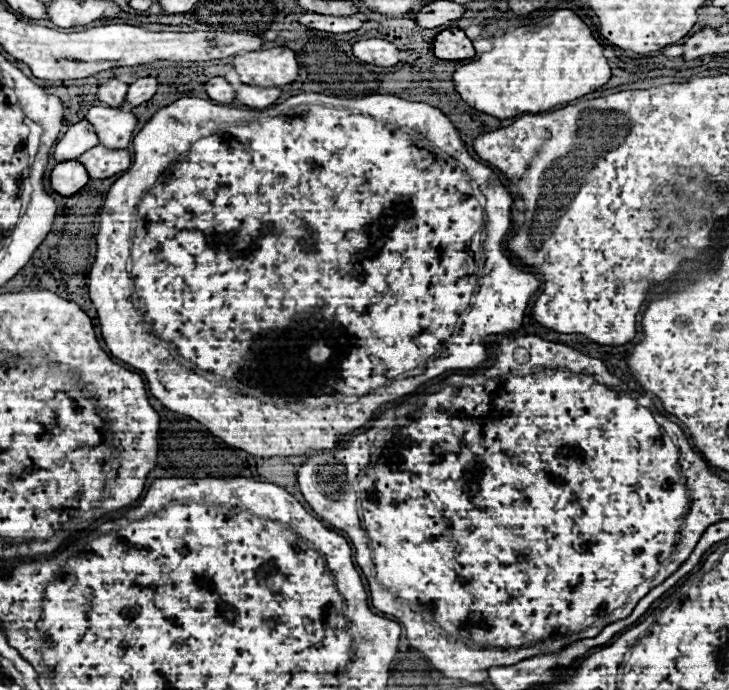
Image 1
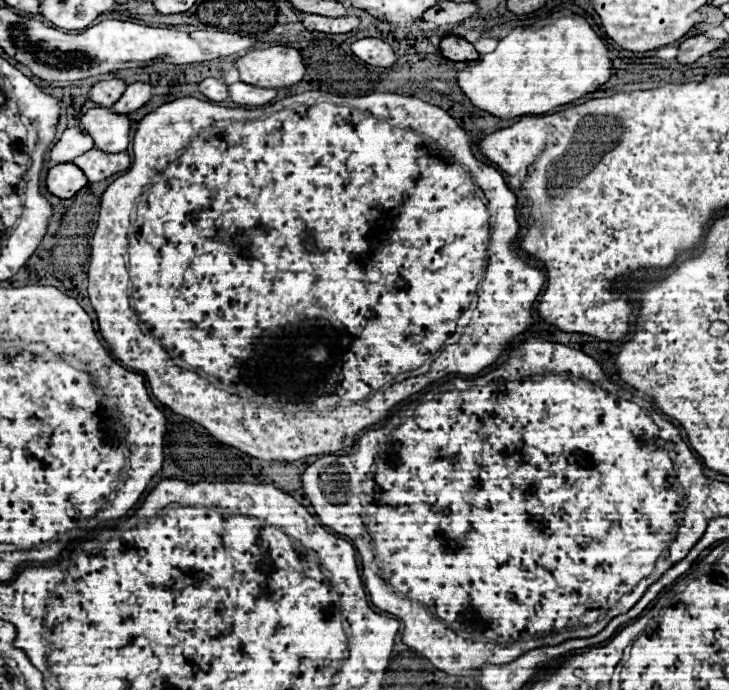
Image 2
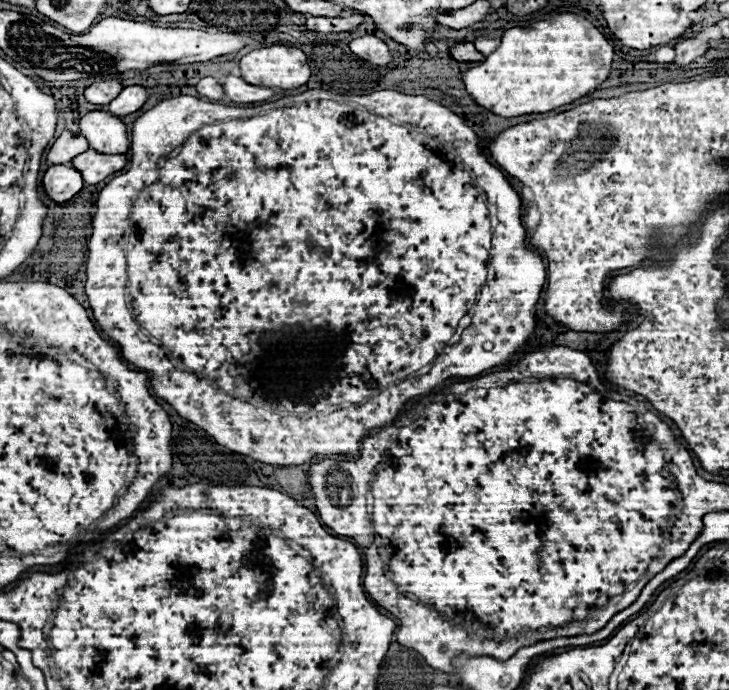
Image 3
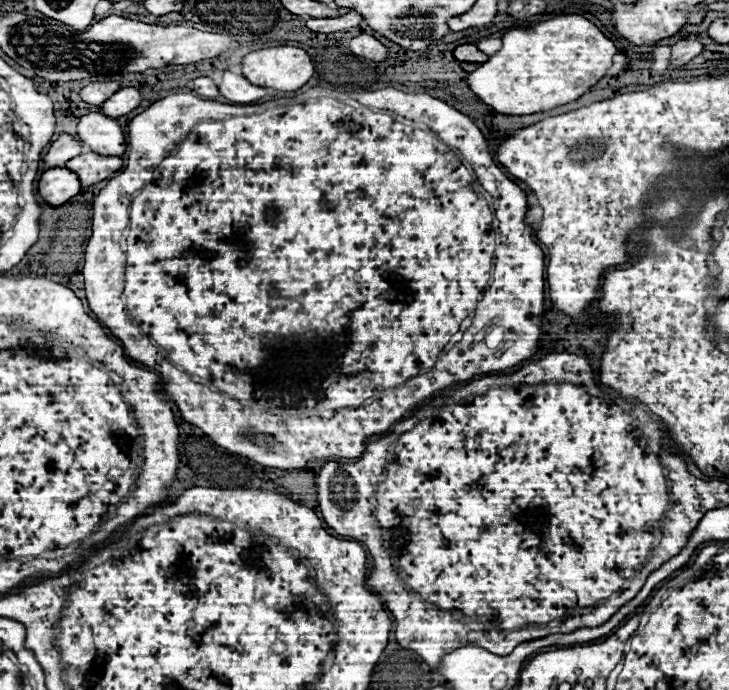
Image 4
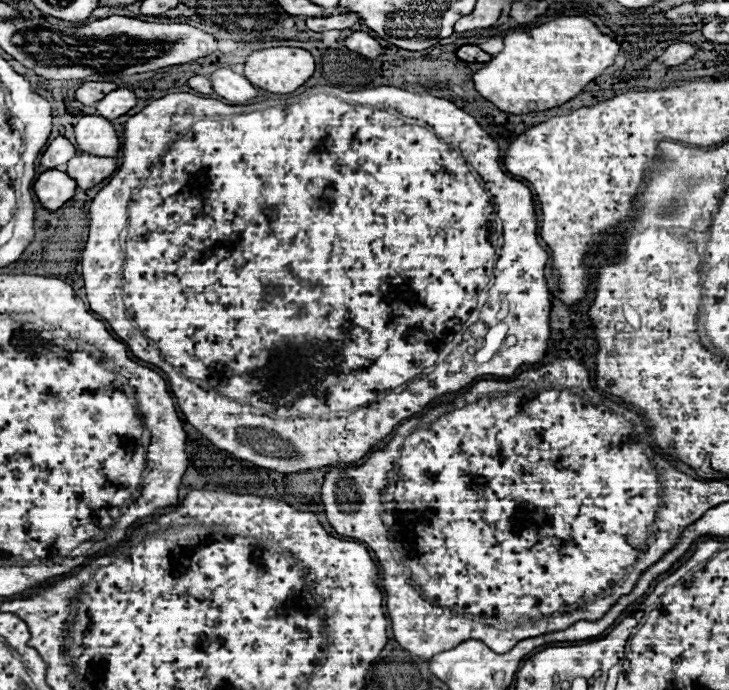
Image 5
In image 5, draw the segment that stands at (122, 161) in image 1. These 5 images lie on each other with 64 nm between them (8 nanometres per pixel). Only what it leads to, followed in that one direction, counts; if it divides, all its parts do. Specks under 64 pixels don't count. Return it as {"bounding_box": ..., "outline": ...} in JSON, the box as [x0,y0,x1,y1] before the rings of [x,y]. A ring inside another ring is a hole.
{"bounding_box":[66,154,116,190],"outline":[[[78,154],[66,164],[66,174],[72,176],[78,188],[88,190],[100,184],[116,170],[116,158],[102,158],[102,156],[88,156]]]}

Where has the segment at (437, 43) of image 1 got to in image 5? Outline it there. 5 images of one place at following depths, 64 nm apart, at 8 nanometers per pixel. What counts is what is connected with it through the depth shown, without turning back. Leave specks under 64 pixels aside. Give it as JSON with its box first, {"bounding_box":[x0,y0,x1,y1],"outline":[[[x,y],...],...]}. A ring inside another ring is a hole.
{"bounding_box":[458,46,492,62],"outline":[[[462,46],[458,48],[458,58],[460,60],[466,60],[466,62],[490,62],[492,56],[484,50],[480,50],[478,46]]]}

